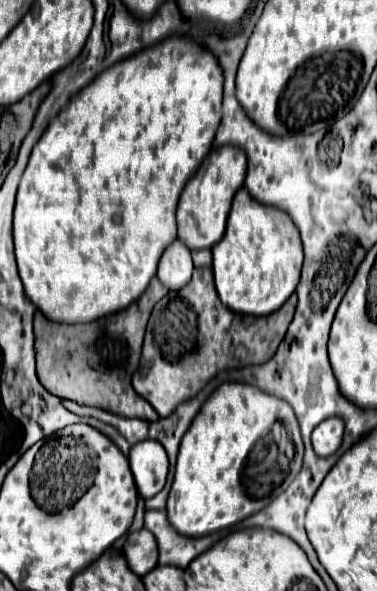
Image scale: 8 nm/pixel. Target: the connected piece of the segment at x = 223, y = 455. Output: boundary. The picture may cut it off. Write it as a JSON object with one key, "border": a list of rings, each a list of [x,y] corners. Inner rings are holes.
{"border":[[[223,383],[219,389],[203,403],[201,411],[193,419],[191,427],[181,439],[177,467],[175,467],[175,479],[173,487],[167,499],[167,517],[171,525],[187,537],[201,537],[219,529],[225,529],[229,525],[235,525],[249,515],[261,511],[265,505],[269,505],[277,495],[281,495],[289,483],[295,479],[295,475],[301,469],[303,461],[303,441],[297,425],[297,417],[287,401],[281,401],[275,395],[269,395],[261,389],[255,389],[253,385],[245,383]],[[237,387],[247,387],[243,393],[239,393]],[[279,421],[279,449],[277,449],[277,437],[271,437],[273,427]],[[259,441],[259,453],[251,453],[251,449]],[[291,441],[291,449],[285,449],[283,443]]]}

